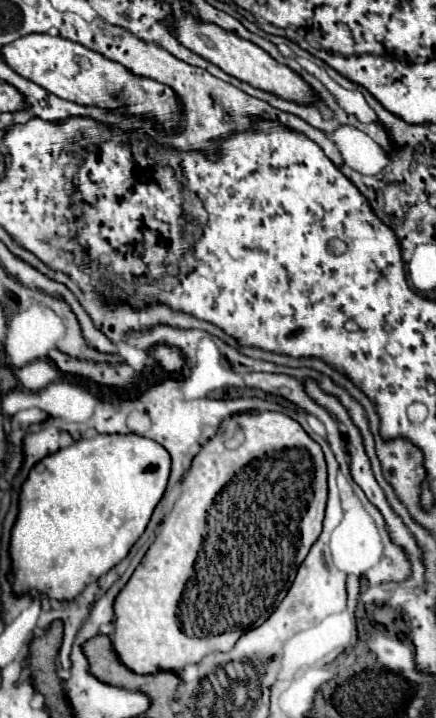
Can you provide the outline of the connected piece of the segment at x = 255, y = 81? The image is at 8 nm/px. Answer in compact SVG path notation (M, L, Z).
M177 12L177 16L175 16L173 34L189 50L197 52L205 60L219 66L223 72L259 88L259 90L277 94L279 98L289 100L289 102L313 102L313 90L309 90L309 84L297 72L289 70L289 66L285 66L285 64L279 64L265 50L261 50L259 46L255 46L249 40L243 40L243 38L231 34L231 32L225 32L215 24L203 24L195 16L181 14L181 12Z

